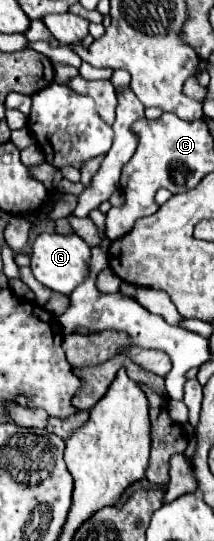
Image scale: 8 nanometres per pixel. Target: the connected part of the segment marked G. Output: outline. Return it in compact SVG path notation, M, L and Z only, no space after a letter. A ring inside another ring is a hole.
M39 234L31 248L31 270L33 276L51 290L61 294L71 294L89 276L91 246L77 234Z

